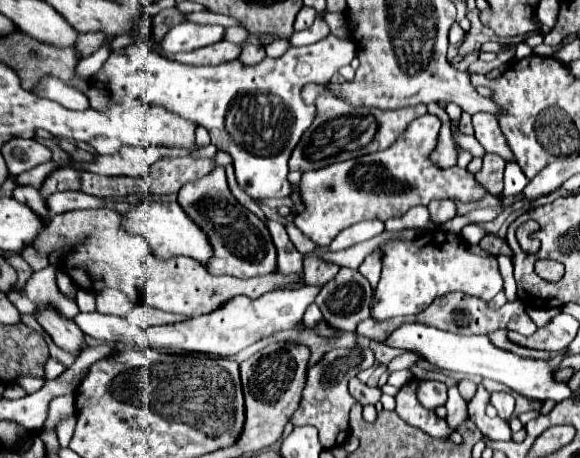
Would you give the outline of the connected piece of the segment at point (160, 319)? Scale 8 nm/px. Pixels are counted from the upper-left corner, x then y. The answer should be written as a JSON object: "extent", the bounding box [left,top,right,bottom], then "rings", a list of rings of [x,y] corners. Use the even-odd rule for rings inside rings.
{"extent":[125,305,189,329],"rings":[[[137,305],[133,307],[131,313],[125,315],[125,319],[141,329],[149,329],[149,327],[155,327],[155,325],[169,325],[169,323],[177,323],[177,321],[185,321],[189,317],[179,317],[179,315],[173,315],[173,313],[167,313],[167,311],[159,311],[159,309],[153,309],[149,305]]]}

